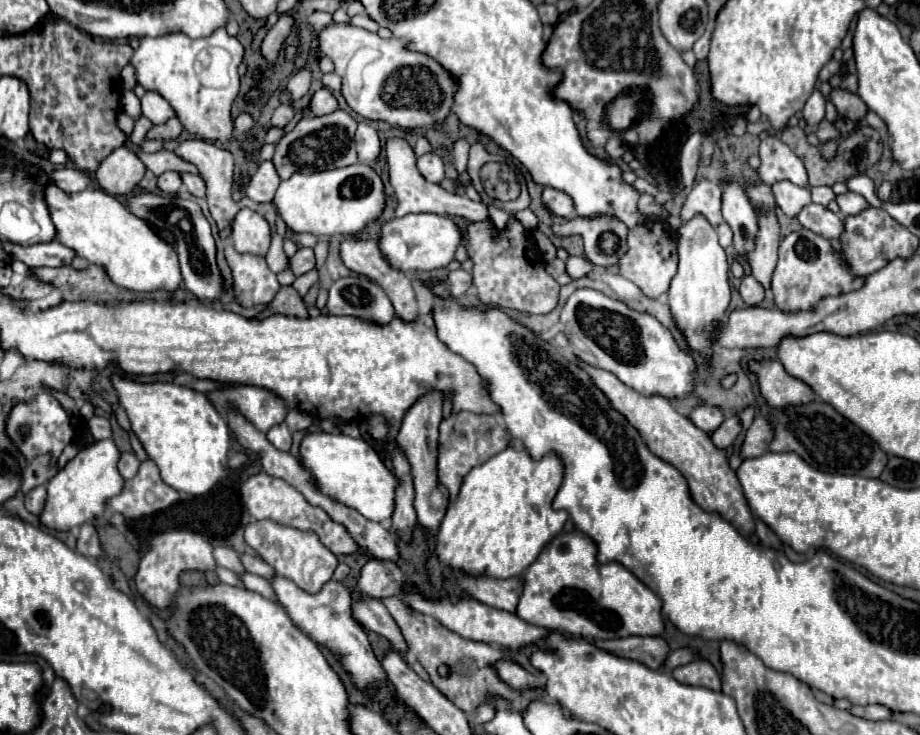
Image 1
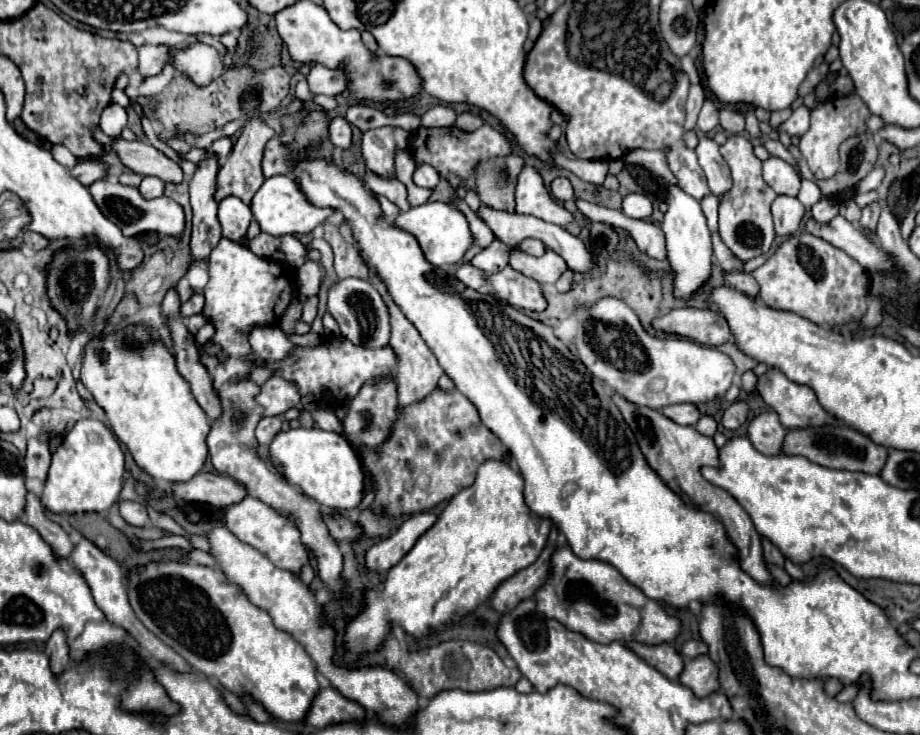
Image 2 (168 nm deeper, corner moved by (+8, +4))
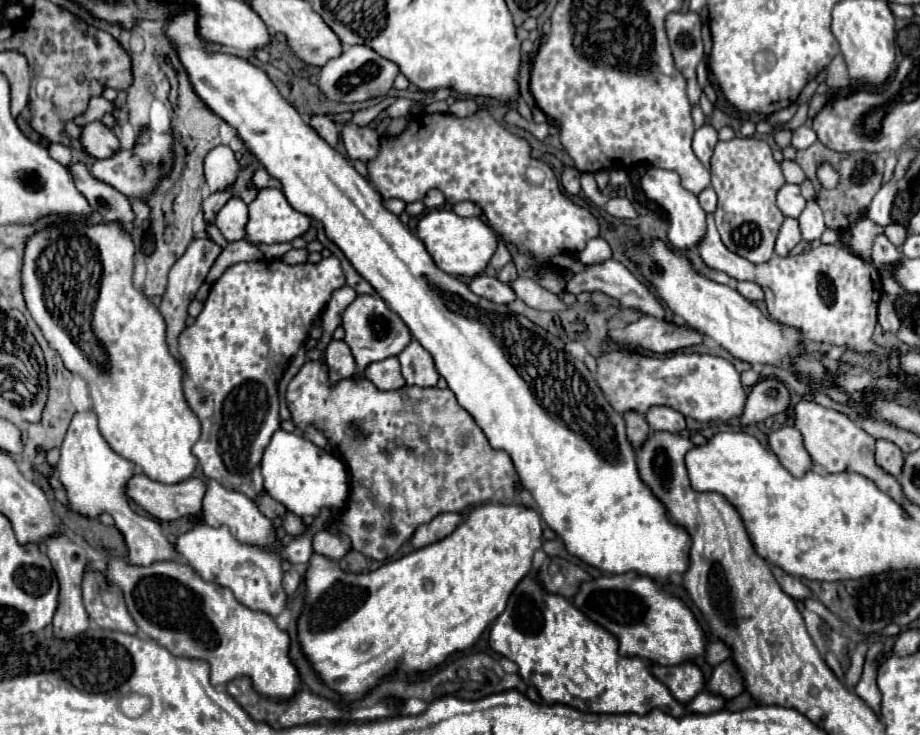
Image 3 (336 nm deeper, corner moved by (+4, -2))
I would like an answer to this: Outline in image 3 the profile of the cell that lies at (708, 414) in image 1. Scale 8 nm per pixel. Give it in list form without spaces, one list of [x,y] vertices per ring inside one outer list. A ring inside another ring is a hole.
[[[652,407],[646,415],[648,423],[656,431],[670,431],[670,433],[680,433],[686,429],[686,417],[678,413],[672,407]]]

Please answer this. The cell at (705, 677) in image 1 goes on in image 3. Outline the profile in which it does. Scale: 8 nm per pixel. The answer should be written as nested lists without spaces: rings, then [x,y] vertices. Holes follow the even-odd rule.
[[[726,659],[714,667],[714,671],[706,683],[706,689],[712,695],[720,695],[724,699],[732,699],[744,691],[742,677],[740,677],[738,669],[734,667],[732,659]]]

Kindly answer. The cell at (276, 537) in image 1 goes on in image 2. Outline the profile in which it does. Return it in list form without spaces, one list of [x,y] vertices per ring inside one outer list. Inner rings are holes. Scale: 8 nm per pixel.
[[[244,497],[240,503],[228,505],[224,509],[224,521],[226,521],[226,527],[242,543],[248,543],[254,549],[258,549],[276,567],[296,573],[296,571],[300,571],[300,567],[304,563],[308,563],[308,551],[304,551],[304,545],[300,543],[300,533],[296,531],[296,527],[292,527],[292,523],[288,523],[288,519],[284,519],[282,515],[276,515],[276,511],[272,511],[268,505],[260,503],[258,499]]]

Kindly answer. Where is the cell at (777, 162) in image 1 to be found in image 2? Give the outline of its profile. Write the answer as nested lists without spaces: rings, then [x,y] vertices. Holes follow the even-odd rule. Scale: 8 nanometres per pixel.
[[[770,157],[762,163],[764,169],[764,181],[778,193],[778,195],[790,195],[796,197],[800,191],[800,177],[798,173],[792,169],[792,165],[788,165],[786,161],[778,159],[778,157]]]

